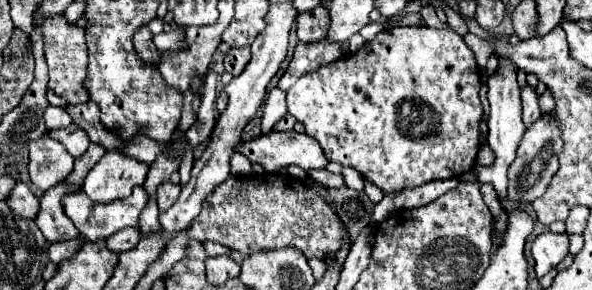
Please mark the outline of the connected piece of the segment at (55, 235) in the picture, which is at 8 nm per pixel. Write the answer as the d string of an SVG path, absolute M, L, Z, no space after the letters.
M57 184L41 196L41 210L39 210L39 216L35 218L35 224L39 226L39 230L43 232L43 236L49 244L67 242L67 240L73 240L79 236L79 230L71 224L71 220L67 220L63 206L61 206L61 198L67 192L75 192L75 190L79 190L79 188L77 186L69 188L65 184Z

